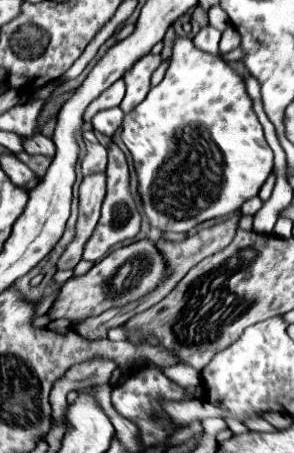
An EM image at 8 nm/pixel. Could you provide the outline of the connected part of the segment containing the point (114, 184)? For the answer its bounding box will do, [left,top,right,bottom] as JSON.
[84,143,140,261]

